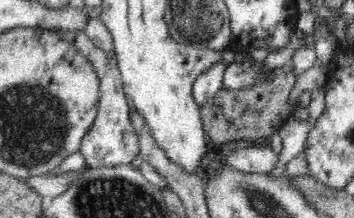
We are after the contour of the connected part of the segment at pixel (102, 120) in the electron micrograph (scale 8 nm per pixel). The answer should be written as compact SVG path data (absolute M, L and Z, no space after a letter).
M51 30L52 34L61 36L62 39L70 41L78 51L84 52L84 57L90 60L100 79L99 107L96 118L89 126L88 132L82 137L80 143L80 154L86 158L88 168L115 167L120 163L128 165L136 156L139 156L139 138L134 134L132 126L131 108L129 100L126 100L126 93L122 90L122 77L119 66L116 63L116 56L105 54L99 48L93 46L93 42L85 33Z

